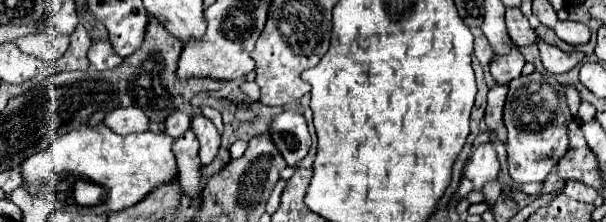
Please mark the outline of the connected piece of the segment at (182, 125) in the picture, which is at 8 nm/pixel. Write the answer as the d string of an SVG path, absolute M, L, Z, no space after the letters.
M176 111L164 121L164 133L178 139L180 135L184 135L190 129L190 123L192 123L190 115L186 115L182 111Z

